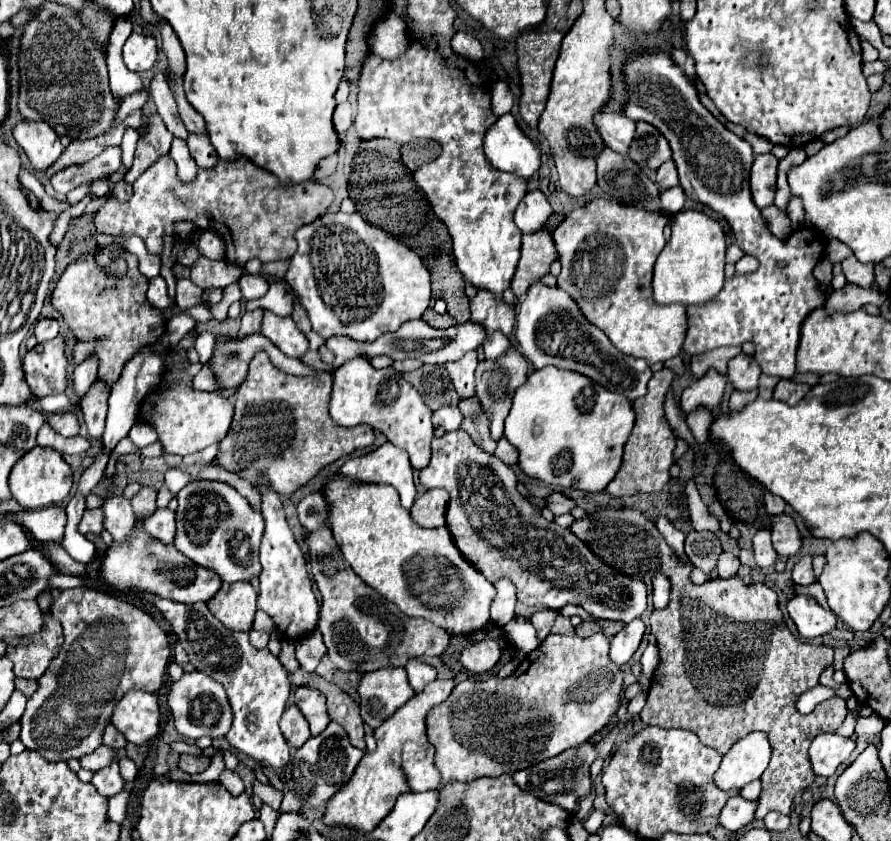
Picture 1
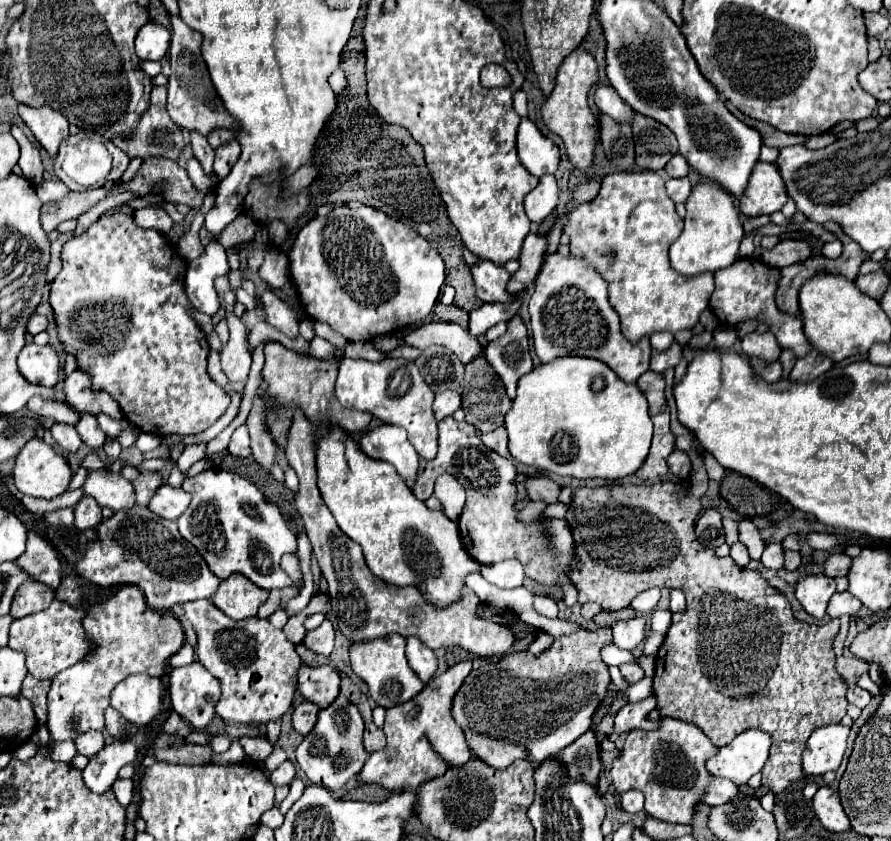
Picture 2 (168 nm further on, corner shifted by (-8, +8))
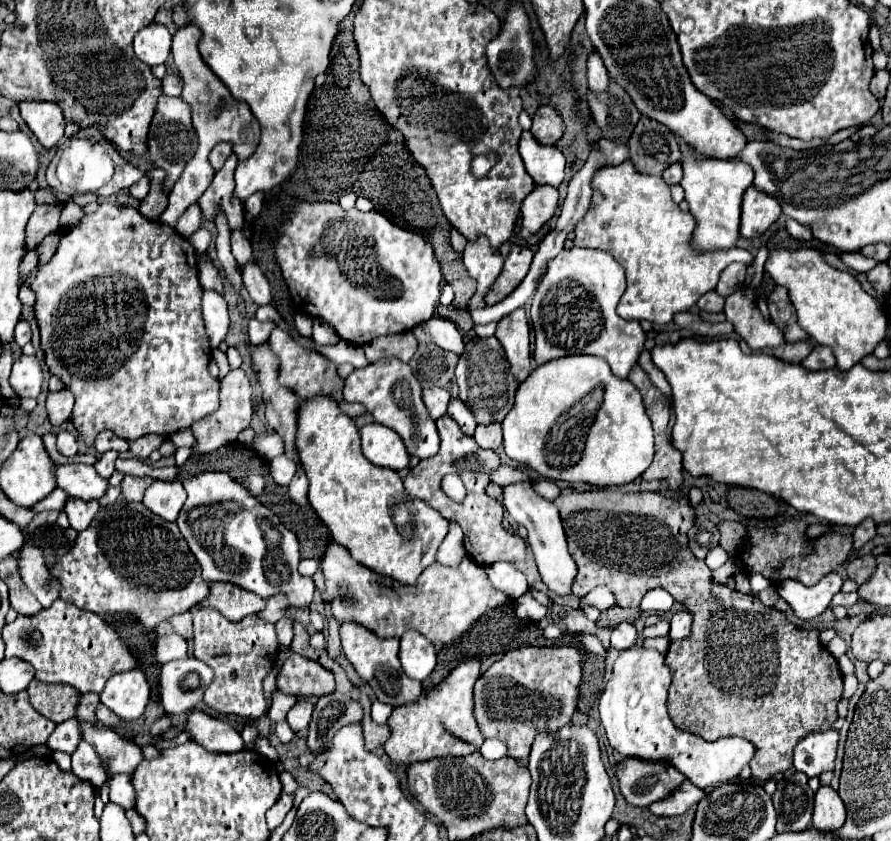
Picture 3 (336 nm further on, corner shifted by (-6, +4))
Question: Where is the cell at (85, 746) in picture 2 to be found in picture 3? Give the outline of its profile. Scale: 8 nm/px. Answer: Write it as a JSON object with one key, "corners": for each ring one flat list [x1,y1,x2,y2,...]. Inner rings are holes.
{"corners":[[66,719,64,723,56,725,56,729,48,737,46,745,52,751,64,751,64,753,72,755,78,749,80,741,82,741,82,731,80,731,78,721,76,719]]}

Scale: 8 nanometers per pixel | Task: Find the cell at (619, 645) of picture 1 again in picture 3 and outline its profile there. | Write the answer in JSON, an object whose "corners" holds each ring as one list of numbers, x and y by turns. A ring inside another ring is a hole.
{"corners":[[618,623,612,631,612,637,610,637,610,643,614,649,618,651,624,651,624,649,632,649,634,643,636,643,636,627,632,623]]}

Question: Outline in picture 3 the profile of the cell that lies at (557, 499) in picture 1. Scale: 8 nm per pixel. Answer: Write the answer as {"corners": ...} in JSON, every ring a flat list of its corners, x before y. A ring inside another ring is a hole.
{"corners":[[502,465,500,469,496,469,492,473,490,479,492,479,492,483,498,483,498,485,506,487,506,485,514,485,518,481,528,481,528,475,524,471,520,471,520,469,512,469,512,467]]}

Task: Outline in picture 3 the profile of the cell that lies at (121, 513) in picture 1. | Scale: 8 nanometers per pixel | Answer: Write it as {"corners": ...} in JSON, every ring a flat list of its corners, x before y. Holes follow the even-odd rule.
{"corners":[[56,465,56,481,68,495,84,501,98,501,108,489,108,479,100,477,92,465]]}

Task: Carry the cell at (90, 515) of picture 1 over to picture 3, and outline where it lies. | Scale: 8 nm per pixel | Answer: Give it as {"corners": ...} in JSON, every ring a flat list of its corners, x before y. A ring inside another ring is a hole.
{"corners":[[70,497,64,509,70,519,70,527,74,531,82,531,90,525,94,515,98,513,98,501,82,501,78,497]]}

